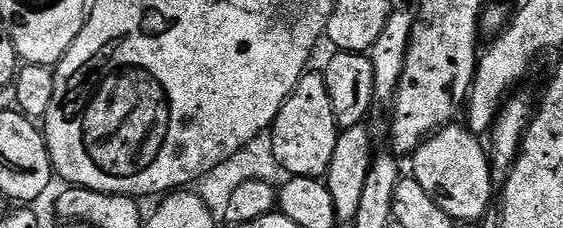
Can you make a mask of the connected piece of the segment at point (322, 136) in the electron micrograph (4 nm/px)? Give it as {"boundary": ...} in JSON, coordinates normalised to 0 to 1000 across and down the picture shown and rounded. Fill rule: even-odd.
{"boundary":[[[545,311],[536,325],[515,404],[515,430],[497,469],[478,579],[483,592],[483,649],[490,658],[490,697],[515,776],[577,781],[590,706],[590,662],[597,662],[604,570],[590,487],[579,346],[570,316]]]}

